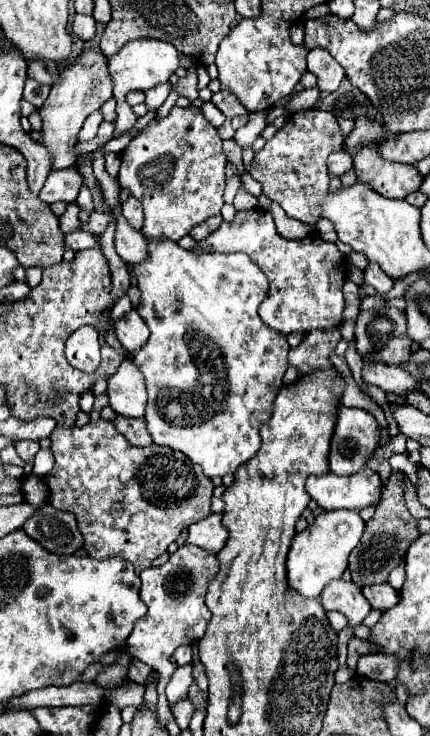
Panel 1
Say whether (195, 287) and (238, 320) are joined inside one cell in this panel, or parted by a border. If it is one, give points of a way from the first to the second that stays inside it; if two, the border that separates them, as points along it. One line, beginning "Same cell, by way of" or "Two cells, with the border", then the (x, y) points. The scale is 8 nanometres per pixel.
Same cell, by way of (231, 317)

